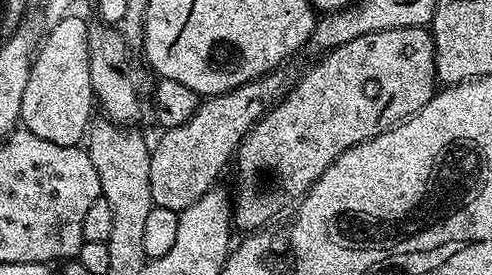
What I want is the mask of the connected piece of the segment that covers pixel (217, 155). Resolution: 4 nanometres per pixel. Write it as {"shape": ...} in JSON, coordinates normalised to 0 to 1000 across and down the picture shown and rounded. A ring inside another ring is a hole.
{"shape":[[[553,262],[490,320],[423,353],[407,367],[394,422],[376,451],[331,480],[317,531],[313,520],[305,575],[305,705],[313,745],[366,771],[435,680],[435,658],[459,596],[463,607],[496,495],[543,411],[547,378],[569,353],[577,324],[571,273]]]}

